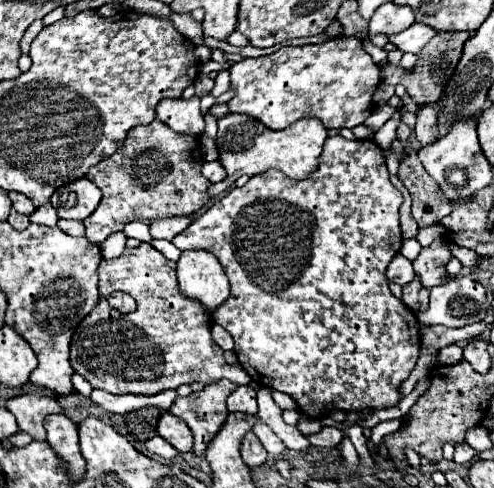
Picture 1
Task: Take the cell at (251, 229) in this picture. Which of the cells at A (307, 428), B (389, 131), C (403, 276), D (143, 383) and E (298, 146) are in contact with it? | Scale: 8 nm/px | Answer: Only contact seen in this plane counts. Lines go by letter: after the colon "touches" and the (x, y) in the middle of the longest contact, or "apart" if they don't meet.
A: touches (310, 418)
B: touches (376, 144)
C: touches (388, 265)
D: touches (246, 372)
E: touches (289, 176)

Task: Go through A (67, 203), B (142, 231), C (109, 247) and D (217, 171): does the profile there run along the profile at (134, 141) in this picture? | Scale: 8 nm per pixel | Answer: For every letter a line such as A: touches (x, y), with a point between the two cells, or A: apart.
A: touches (100, 199)
B: touches (134, 221)
C: touches (111, 234)
D: touches (204, 175)

